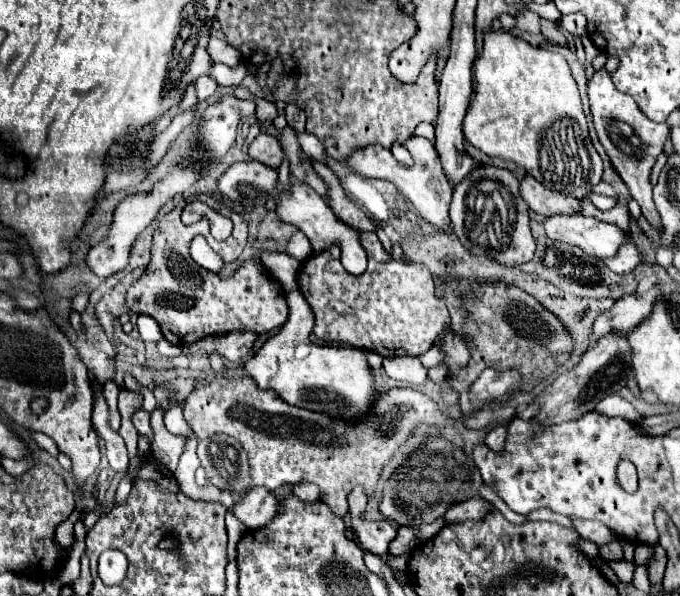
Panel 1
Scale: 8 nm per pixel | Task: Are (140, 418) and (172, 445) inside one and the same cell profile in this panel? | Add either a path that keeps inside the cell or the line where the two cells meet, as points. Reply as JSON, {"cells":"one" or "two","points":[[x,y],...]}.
{"cells":"two","points":[[150,413],[150,423],[154,432],[154,440],[152,445],[150,445]]}

